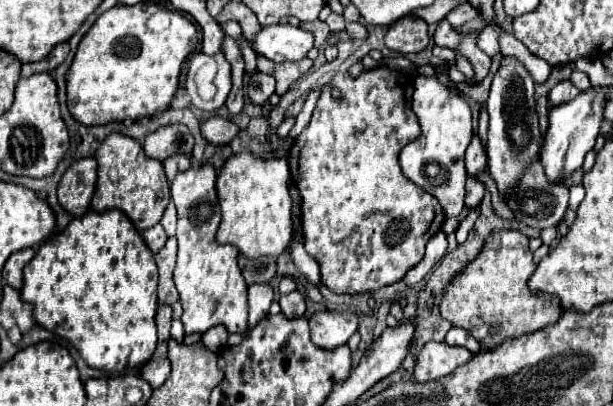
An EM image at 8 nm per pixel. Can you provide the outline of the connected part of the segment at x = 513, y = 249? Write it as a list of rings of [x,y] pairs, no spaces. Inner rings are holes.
[[[516,230],[494,232],[486,240],[482,254],[468,266],[468,272],[448,288],[440,312],[452,326],[468,330],[482,344],[482,350],[492,350],[508,338],[536,332],[554,324],[560,318],[562,306],[556,298],[544,300],[544,296],[528,288],[532,272],[534,262],[528,250],[528,238]]]

